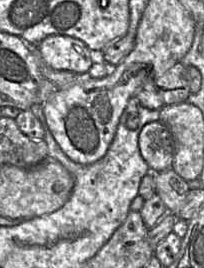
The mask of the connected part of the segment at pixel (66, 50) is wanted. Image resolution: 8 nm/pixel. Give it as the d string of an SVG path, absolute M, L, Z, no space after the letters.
M65 35L47 36L38 44L38 49L42 59L50 68L77 74L87 73L96 61L95 53L102 53L102 51L91 51L80 39Z

